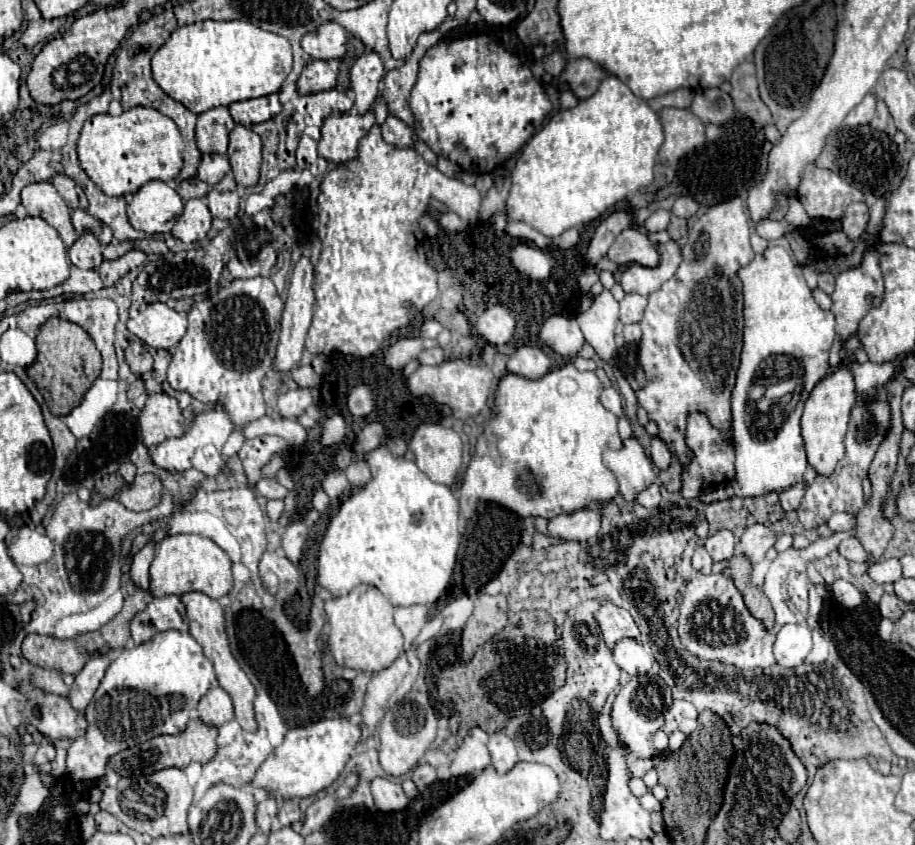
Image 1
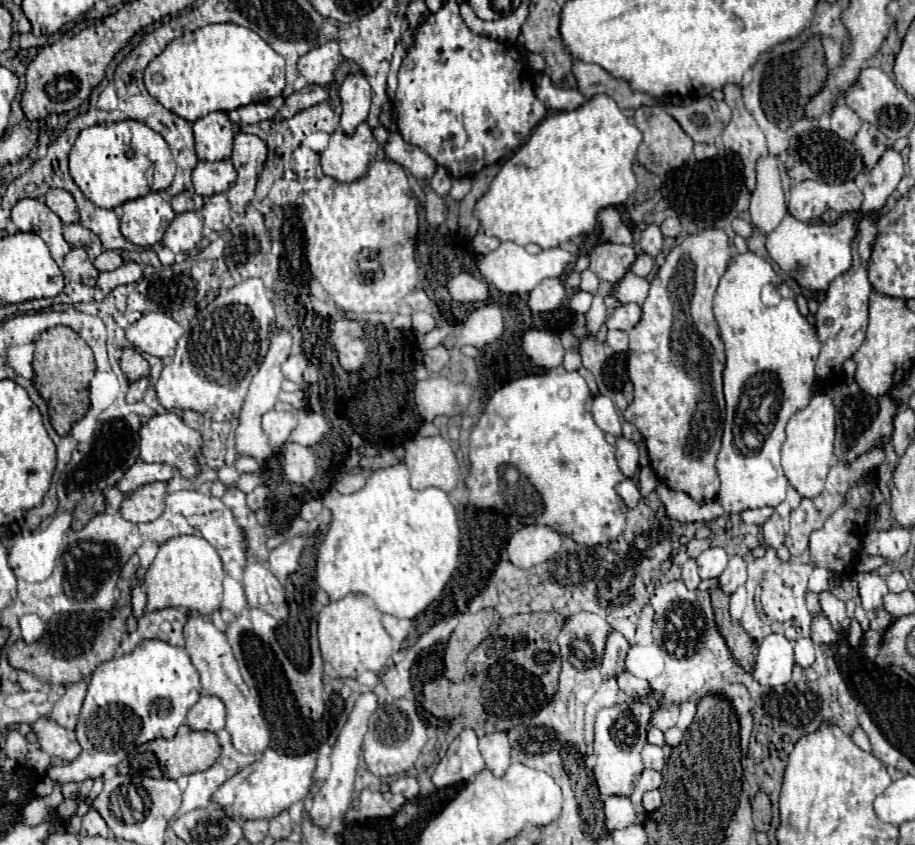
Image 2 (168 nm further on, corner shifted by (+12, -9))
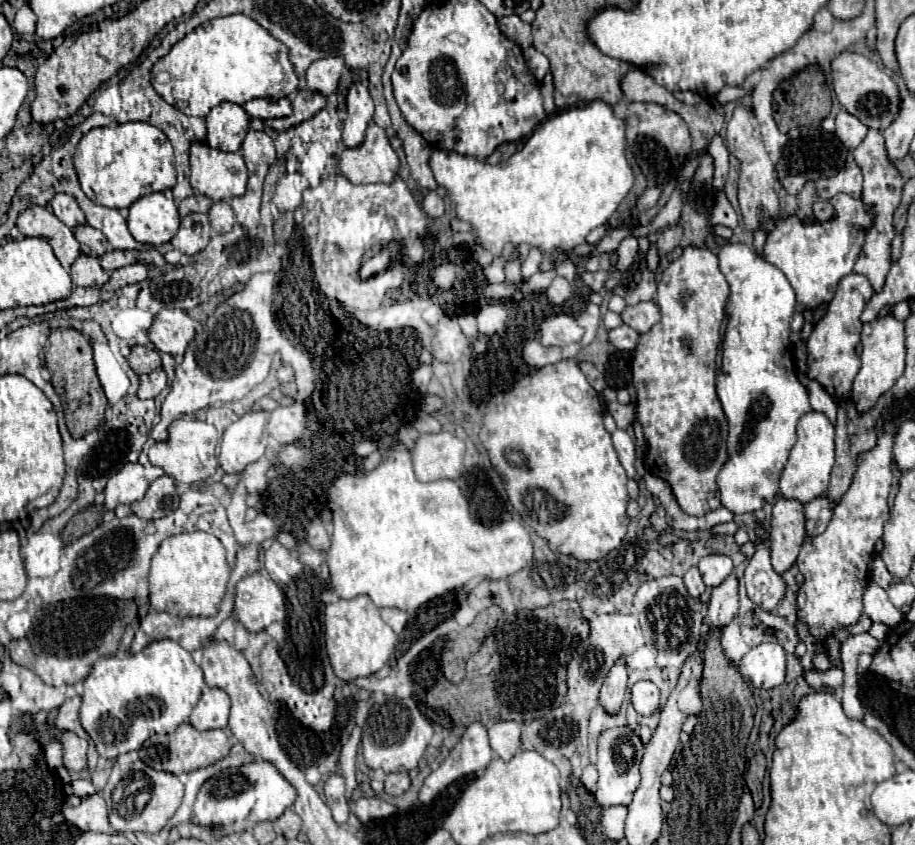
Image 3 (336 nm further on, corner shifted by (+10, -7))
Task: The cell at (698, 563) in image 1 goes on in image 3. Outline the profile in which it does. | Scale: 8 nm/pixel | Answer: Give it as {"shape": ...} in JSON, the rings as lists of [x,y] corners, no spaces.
{"shape":[[[691,567],[691,569],[685,573],[683,581],[685,581],[685,587],[687,587],[689,595],[693,595],[693,597],[699,597],[699,595],[705,591],[705,583],[703,583],[701,573],[699,573],[697,567]]]}

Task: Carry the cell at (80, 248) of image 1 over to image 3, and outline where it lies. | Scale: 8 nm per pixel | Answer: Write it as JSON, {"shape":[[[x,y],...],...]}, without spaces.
{"shape":[[[81,255],[71,267],[71,279],[77,287],[103,287],[109,281],[109,273],[103,271],[97,257]]]}

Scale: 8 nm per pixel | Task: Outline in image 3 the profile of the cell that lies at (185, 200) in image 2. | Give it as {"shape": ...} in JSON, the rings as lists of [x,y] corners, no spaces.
{"shape":[[[197,193],[179,203],[179,213],[181,213],[181,217],[187,217],[189,213],[207,213],[211,209],[211,205],[213,205],[211,199]]]}

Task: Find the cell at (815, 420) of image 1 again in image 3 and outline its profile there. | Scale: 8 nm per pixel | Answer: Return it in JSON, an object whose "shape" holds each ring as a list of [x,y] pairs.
{"shape":[[[811,411],[799,419],[797,443],[793,445],[789,459],[787,459],[787,465],[785,465],[781,479],[779,479],[779,491],[785,499],[797,499],[799,503],[805,505],[805,503],[825,495],[825,491],[829,487],[829,475],[831,475],[831,469],[835,463],[833,437],[835,437],[835,429],[823,413]]]}

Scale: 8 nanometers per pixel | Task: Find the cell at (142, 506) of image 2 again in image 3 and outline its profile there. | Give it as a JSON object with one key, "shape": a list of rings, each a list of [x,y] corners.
{"shape":[[[161,475],[151,483],[141,501],[131,503],[131,509],[141,519],[159,519],[173,513],[179,505],[179,493],[173,477]]]}

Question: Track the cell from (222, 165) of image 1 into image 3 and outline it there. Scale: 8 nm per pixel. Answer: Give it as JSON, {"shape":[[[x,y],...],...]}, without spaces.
{"shape":[[[193,141],[189,147],[189,159],[191,159],[191,187],[209,197],[211,201],[229,201],[233,197],[245,195],[247,185],[247,167],[241,153],[227,153],[221,149],[213,149],[203,141]]]}

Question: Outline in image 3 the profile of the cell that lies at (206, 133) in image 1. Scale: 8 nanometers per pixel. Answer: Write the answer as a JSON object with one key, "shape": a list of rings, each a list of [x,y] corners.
{"shape":[[[223,103],[217,105],[207,117],[207,143],[223,151],[237,151],[247,135],[251,117],[241,105]]]}

